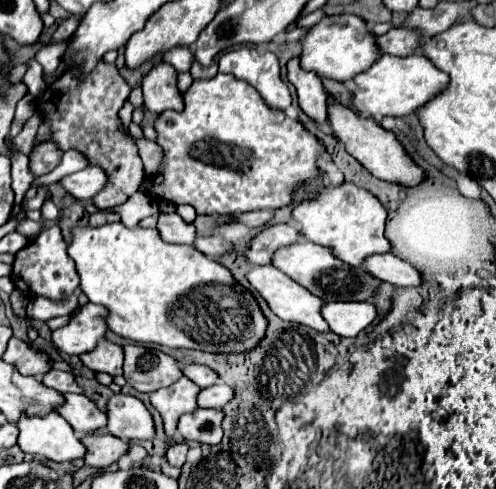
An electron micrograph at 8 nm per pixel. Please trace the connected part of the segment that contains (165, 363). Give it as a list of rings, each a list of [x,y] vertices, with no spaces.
[[[124,345],[124,379],[136,391],[152,393],[180,377],[182,371],[170,355],[142,345]]]

